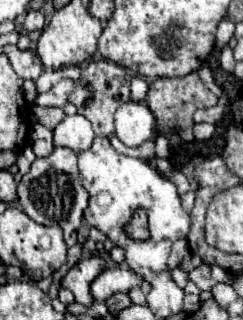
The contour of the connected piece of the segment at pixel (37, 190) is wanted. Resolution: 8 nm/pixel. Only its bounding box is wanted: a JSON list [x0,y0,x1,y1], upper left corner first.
[18,146,88,238]

